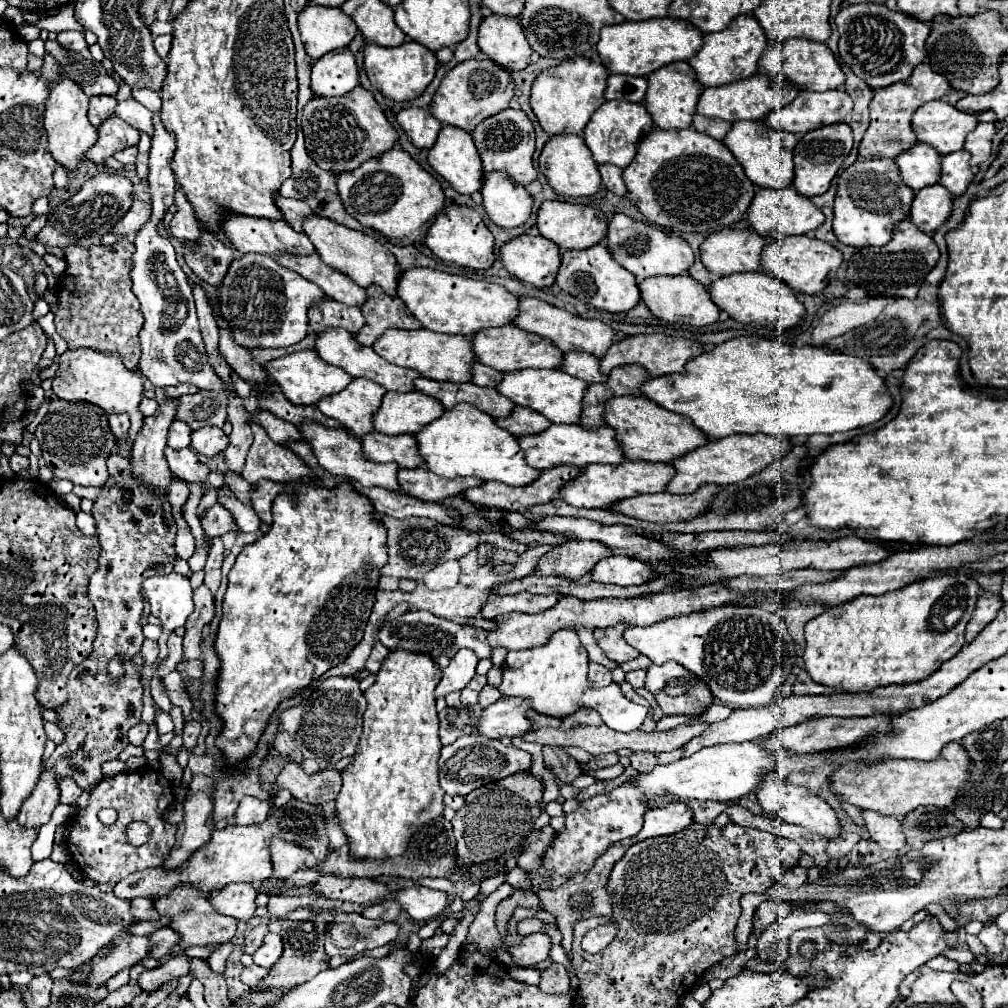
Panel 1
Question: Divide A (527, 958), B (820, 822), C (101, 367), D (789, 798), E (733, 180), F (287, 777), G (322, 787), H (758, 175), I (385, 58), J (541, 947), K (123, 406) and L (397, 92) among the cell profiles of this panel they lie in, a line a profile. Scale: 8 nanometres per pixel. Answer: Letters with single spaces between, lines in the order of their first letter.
A J
B D
C K
E
F G
H
I L

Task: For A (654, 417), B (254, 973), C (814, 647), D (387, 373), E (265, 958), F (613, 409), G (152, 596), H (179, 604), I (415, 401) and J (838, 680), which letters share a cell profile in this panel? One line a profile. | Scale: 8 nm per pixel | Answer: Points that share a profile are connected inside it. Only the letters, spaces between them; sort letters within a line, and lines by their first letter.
A F
B
C J
D
E
G H
I

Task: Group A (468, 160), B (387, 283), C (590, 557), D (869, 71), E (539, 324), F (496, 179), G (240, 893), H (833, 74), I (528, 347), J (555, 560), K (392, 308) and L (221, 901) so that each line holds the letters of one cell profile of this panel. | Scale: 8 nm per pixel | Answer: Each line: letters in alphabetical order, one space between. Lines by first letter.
A
B
C J
D
E
F
G L
H
I
K

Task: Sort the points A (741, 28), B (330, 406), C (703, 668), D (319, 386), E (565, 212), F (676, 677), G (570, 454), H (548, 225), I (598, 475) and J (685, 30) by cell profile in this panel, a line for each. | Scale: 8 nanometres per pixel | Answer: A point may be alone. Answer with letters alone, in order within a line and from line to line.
A
B
C
D
E H
F
G
I
J

